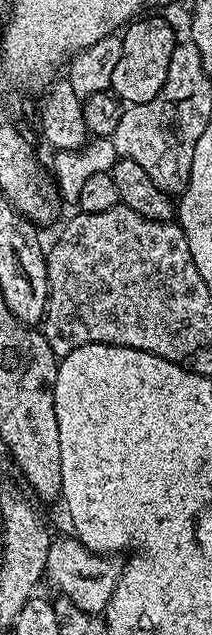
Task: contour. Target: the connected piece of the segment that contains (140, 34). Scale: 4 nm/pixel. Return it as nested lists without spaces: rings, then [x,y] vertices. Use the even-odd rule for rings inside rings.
[[[142,16],[129,23],[121,35],[122,51],[116,64],[116,72],[112,72],[110,90],[117,94],[123,103],[139,106],[152,100],[164,88],[164,80],[168,80],[168,64],[172,64],[172,52],[176,45],[174,30],[162,18]]]

